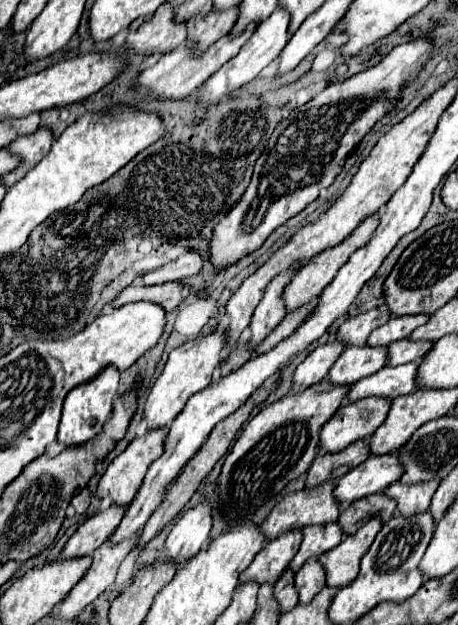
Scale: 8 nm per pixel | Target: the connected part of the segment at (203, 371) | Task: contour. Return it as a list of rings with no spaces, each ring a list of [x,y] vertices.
[[[215,331],[211,335],[187,341],[187,343],[183,343],[181,347],[177,347],[169,353],[165,369],[155,379],[155,383],[149,391],[149,397],[145,401],[143,419],[147,421],[149,431],[163,429],[163,427],[171,425],[171,421],[177,417],[179,409],[183,409],[183,405],[187,403],[187,397],[191,397],[191,393],[197,393],[199,389],[205,389],[211,383],[213,369],[223,361],[221,359],[223,347],[225,347],[225,333]]]

